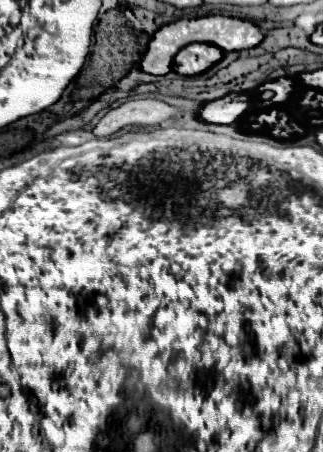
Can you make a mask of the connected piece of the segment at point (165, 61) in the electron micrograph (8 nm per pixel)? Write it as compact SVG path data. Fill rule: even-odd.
M201 16L201 18L189 18L189 20L177 20L177 22L171 22L163 28L159 28L151 42L149 42L149 48L141 60L141 68L149 74L155 74L155 76L163 76L171 70L171 62L175 58L175 54L187 46L187 44L193 44L193 42L207 42L207 44L215 44L219 46L221 50L225 52L231 52L231 50L247 50L247 46L257 46L259 42L263 40L263 32L247 22L247 20L239 20L239 18L229 18L229 16Z

